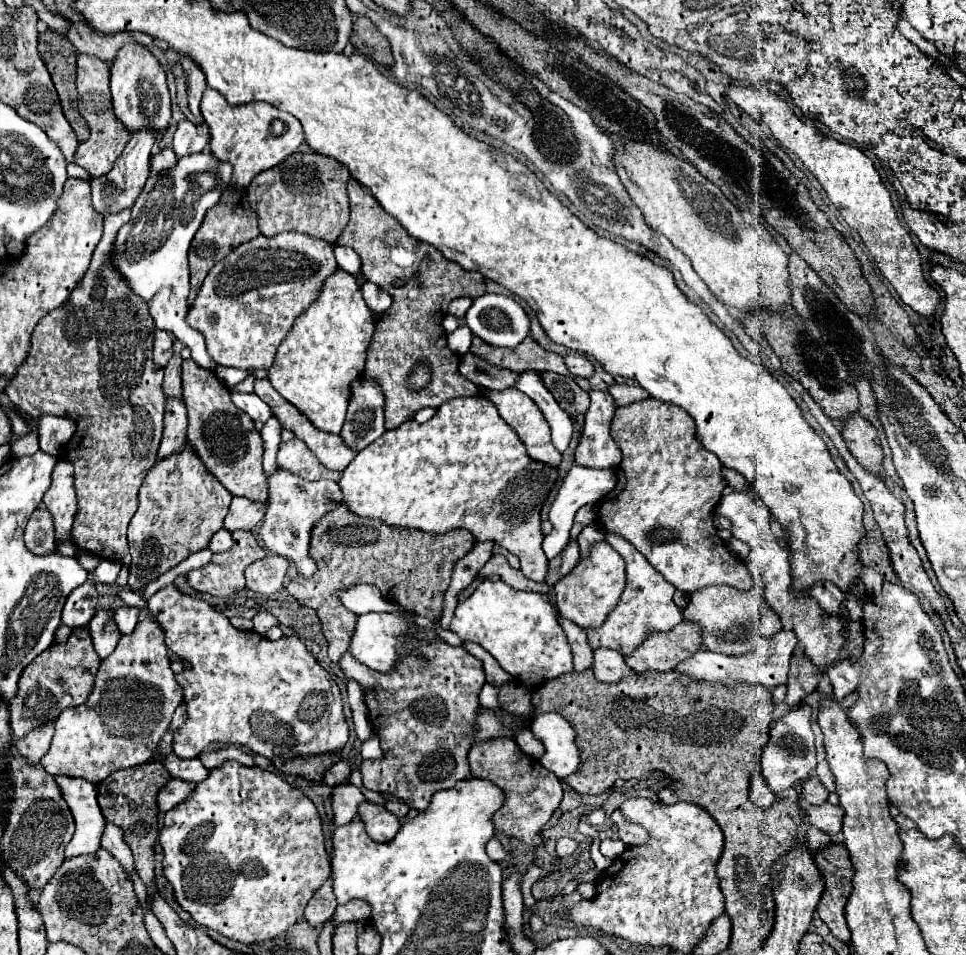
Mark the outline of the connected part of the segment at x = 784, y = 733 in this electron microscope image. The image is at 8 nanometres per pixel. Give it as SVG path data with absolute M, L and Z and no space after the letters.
M802 706L778 718L770 728L770 742L762 748L760 754L760 770L768 788L778 794L790 786L796 786L800 780L806 780L810 772L816 768L816 750L814 750L814 734L810 730L810 708Z

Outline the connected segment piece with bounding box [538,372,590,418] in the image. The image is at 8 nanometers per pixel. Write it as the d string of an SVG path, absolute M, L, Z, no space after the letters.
M538 372L544 386L548 388L548 392L556 398L556 402L574 418L578 414L586 414L590 398L588 392L582 390L572 378L568 376L560 376L554 372Z

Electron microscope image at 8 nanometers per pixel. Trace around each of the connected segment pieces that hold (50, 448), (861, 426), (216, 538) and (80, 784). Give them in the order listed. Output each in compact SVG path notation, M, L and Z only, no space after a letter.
M46 415L39 420L40 450L54 457L60 455L72 434L74 434L74 424L68 418Z
M856 414L848 420L848 424L844 424L842 438L848 450L852 452L852 456L860 462L860 466L864 466L864 470L880 478L884 472L882 468L884 454L882 454L882 446L880 446L876 428L868 420Z
M222 528L222 530L218 530L214 536L212 536L212 540L210 540L210 550L212 552L224 552L224 550L228 550L232 546L232 536L230 536L230 532L226 530L226 528Z
M68 776L56 778L56 782L76 820L76 832L66 846L66 858L96 854L102 848L100 840L106 826L104 816L100 814L100 808L96 802L96 794L98 794L96 786L88 780L68 778Z

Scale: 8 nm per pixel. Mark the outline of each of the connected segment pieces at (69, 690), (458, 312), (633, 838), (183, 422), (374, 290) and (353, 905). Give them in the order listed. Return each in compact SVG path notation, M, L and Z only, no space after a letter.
M76 628L72 632L72 636L68 638L68 642L64 644L52 644L48 650L44 650L42 654L38 654L20 674L18 678L18 690L16 696L10 700L10 726L12 726L12 734L16 740L24 738L30 730L44 726L46 722L56 722L56 718L62 714L64 708L76 708L80 704L86 702L88 694L92 692L94 686L94 676L98 672L100 666L100 658L92 648L92 640L88 634L88 628Z
M456 298L448 306L448 314L454 314L458 318L464 318L464 314L468 312L470 306L472 306L472 300L470 298Z
M619 808L613 811L611 814L613 823L618 826L619 838L628 846L634 846L634 844L642 844L649 838L648 832L642 828L639 824L632 824L628 822L623 816Z
M182 398L166 400L164 414L164 436L158 450L158 458L166 458L172 452L182 450L186 444L186 426L188 426L188 410Z
M364 282L362 284L362 294L364 294L364 300L368 304L368 308L376 314L384 314L390 306L392 306L392 298L388 292L384 292L380 286L372 284L372 282Z
M350 900L344 906L338 906L336 914L332 918L334 918L336 924L340 924L340 922L366 920L366 918L370 918L370 914L372 914L372 908L370 908L368 902L364 902L364 900Z

